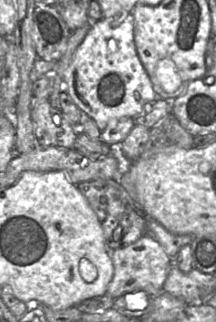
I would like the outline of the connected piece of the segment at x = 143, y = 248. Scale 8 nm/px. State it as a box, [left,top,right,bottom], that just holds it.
[106,234,171,299]

